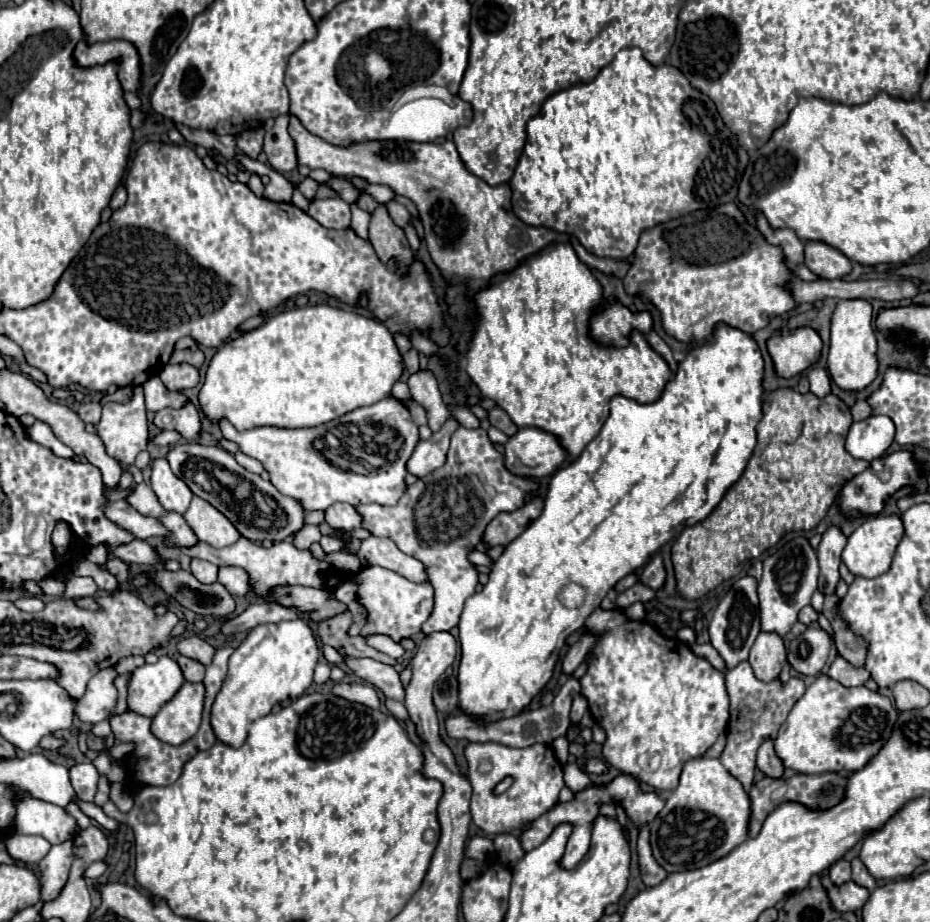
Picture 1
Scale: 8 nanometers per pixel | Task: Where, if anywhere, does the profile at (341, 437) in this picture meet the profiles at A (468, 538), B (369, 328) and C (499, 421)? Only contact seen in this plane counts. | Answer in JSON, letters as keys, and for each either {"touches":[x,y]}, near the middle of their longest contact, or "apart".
{"A":{"touches":[384,504]},"B":{"touches":[350,411]},"C":"apart"}

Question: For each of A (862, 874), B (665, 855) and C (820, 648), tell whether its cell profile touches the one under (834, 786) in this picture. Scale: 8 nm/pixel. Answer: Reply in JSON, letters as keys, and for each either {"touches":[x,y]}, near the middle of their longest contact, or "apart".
{"A":"apart","B":{"touches":[750,814]},"C":"apart"}

